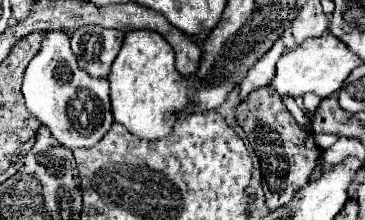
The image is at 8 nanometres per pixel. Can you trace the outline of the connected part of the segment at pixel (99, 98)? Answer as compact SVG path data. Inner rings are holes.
M63 30L45 34L39 54L29 62L23 78L23 96L27 108L41 124L45 124L53 138L69 148L91 148L111 128L113 114L109 104L109 82L97 80L81 72L69 48L69 36Z

